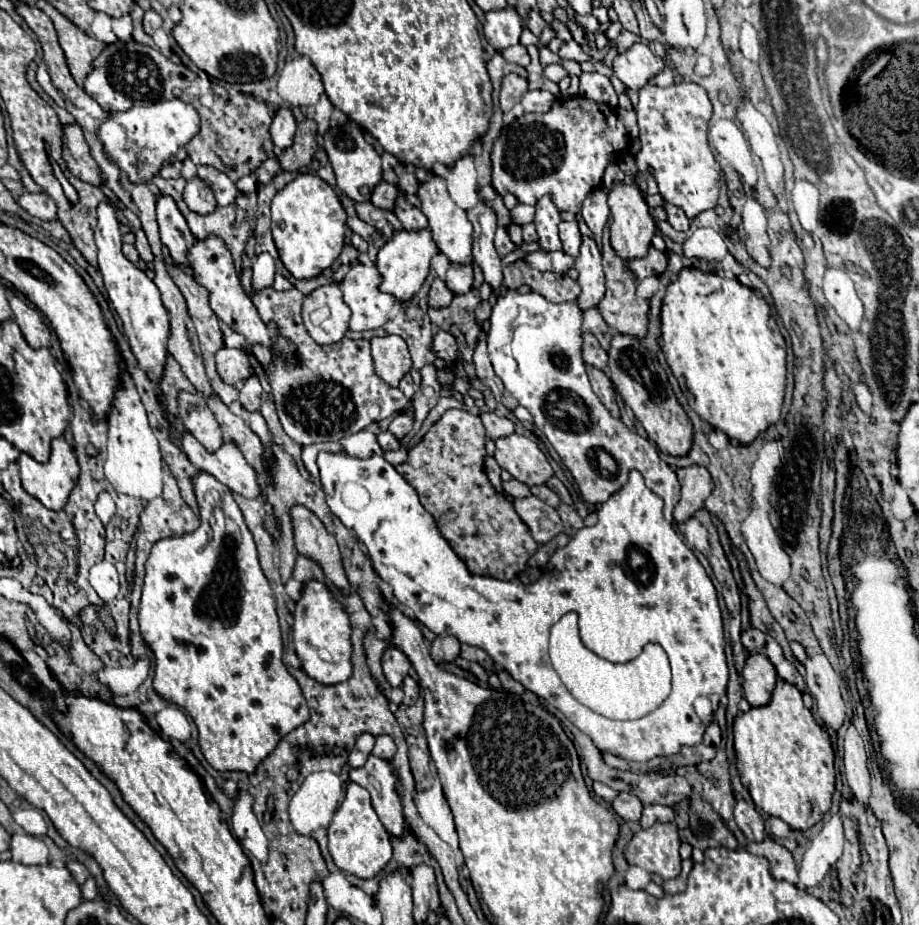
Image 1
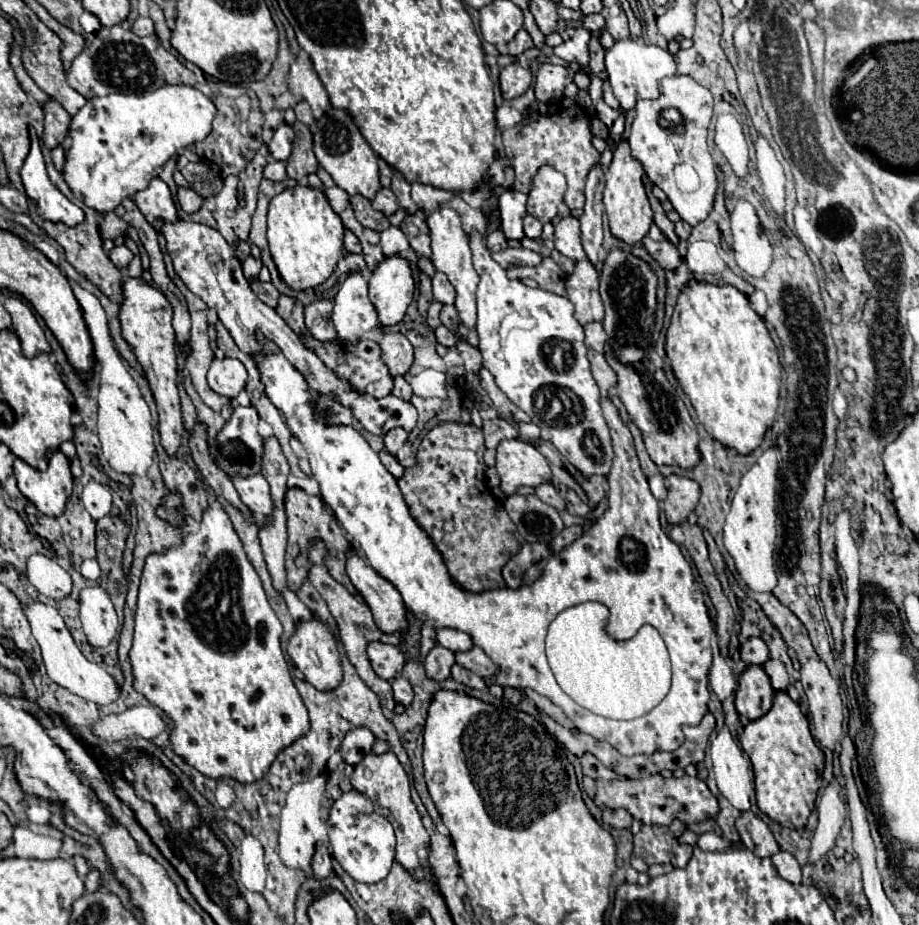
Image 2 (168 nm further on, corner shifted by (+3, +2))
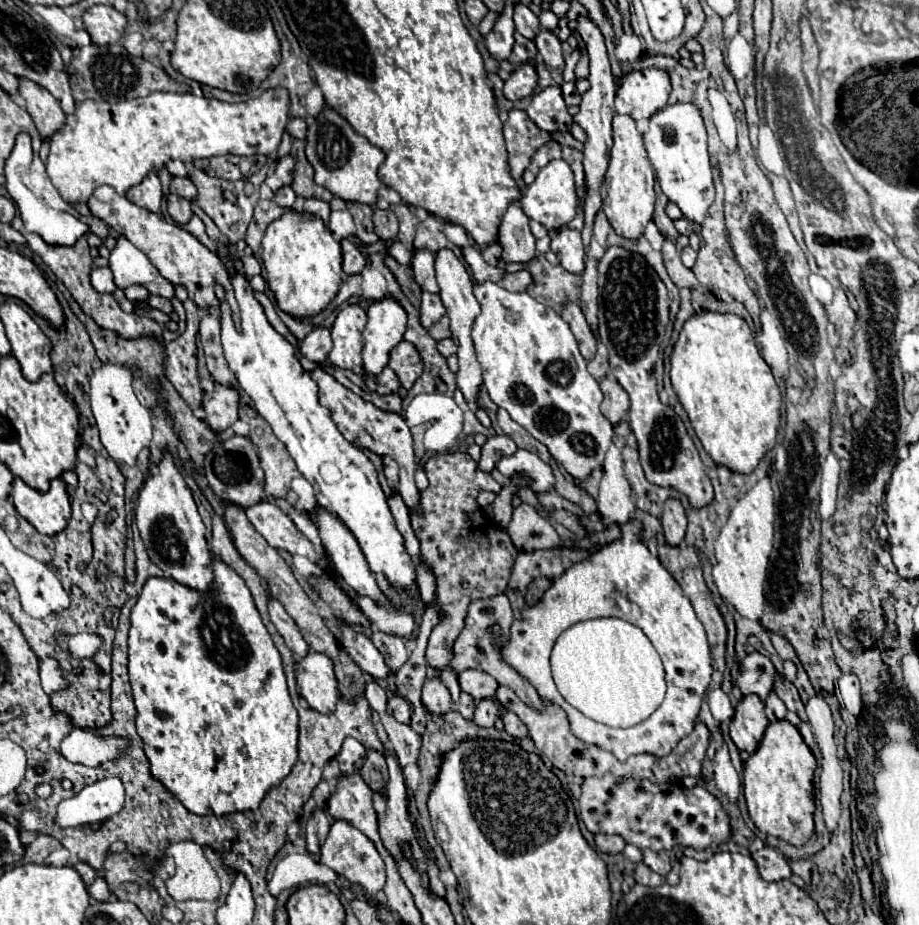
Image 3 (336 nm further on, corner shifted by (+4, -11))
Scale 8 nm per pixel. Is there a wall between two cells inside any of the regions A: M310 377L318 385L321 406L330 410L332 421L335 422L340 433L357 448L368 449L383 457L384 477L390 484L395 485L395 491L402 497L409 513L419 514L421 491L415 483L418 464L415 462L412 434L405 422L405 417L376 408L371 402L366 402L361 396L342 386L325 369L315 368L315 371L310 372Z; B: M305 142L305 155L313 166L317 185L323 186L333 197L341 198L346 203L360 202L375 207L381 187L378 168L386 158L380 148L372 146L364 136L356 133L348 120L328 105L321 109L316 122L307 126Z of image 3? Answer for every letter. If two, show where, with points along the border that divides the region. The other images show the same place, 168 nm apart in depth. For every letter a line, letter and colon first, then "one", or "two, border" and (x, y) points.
A: two, border (383, 457), (385, 455), (390, 456), (397, 463), (398, 480), (395, 485)
B: one

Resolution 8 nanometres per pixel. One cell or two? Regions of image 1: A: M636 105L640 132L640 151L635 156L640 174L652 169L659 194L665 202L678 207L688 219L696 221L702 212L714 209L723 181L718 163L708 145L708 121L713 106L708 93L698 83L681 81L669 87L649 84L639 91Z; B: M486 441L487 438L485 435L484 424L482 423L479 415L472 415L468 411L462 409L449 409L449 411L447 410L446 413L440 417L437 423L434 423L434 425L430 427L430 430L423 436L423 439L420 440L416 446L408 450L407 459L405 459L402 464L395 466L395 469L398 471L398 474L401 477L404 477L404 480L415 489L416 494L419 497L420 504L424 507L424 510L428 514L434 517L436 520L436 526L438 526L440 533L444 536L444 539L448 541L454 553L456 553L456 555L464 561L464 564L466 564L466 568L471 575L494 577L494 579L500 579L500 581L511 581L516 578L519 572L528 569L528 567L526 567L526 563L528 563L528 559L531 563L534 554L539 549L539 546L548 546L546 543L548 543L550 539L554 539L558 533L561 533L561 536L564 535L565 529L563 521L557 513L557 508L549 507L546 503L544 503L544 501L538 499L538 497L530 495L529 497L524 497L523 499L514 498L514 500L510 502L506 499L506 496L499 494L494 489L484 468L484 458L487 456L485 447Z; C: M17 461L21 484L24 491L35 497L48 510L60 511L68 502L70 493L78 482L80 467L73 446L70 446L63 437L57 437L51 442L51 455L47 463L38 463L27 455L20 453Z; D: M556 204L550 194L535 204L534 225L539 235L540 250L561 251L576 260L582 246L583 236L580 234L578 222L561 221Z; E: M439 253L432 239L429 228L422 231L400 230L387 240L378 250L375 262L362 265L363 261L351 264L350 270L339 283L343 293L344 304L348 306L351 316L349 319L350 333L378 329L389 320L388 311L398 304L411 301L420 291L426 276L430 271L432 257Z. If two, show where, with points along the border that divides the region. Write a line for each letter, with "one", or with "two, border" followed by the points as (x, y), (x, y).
A: one
B: two, border (511, 501), (515, 512), (527, 527), (531, 537), (539, 545)
C: one
D: two, border (561, 221), (557, 227), (562, 249)
E: two, border (371, 263), (375, 266), (380, 276), (380, 282), (377, 286), (398, 303)

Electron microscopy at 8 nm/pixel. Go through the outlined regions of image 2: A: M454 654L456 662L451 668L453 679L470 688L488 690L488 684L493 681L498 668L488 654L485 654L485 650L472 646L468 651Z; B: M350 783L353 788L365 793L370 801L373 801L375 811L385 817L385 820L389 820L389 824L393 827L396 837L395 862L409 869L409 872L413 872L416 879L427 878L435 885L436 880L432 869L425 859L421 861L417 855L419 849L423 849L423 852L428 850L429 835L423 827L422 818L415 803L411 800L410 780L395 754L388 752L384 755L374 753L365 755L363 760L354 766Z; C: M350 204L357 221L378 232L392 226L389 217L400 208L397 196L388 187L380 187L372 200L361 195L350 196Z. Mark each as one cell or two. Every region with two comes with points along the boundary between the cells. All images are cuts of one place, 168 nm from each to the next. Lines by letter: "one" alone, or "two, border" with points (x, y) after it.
A: two, border (456, 662), (473, 671), (489, 681)
B: one
C: two, border (372, 200), (371, 204), (388, 217)

